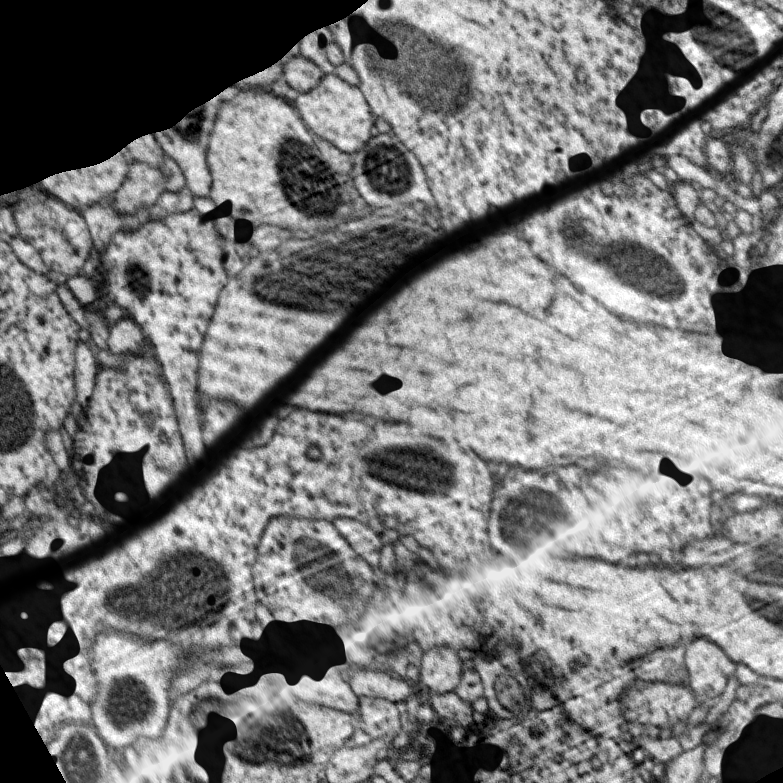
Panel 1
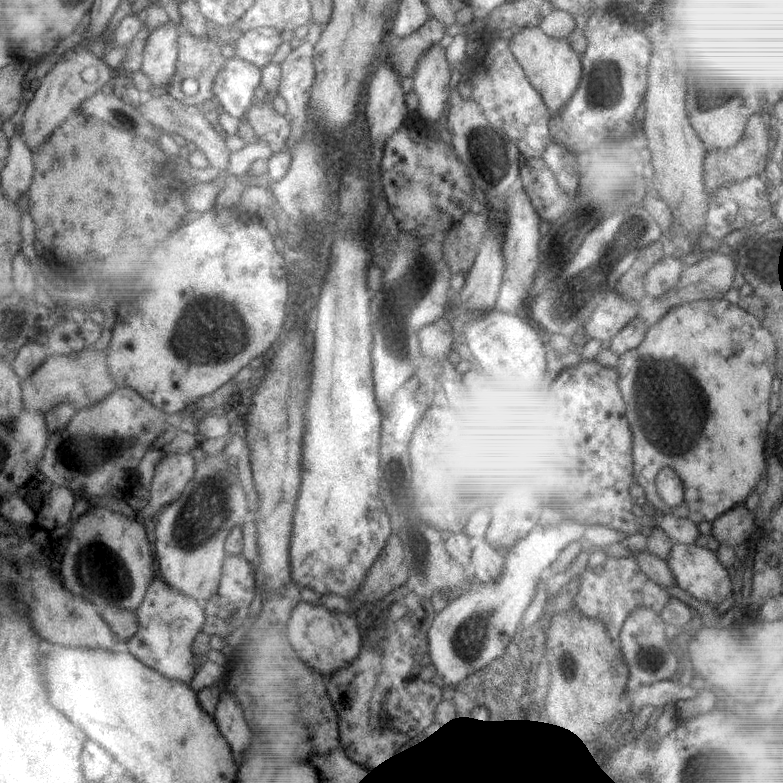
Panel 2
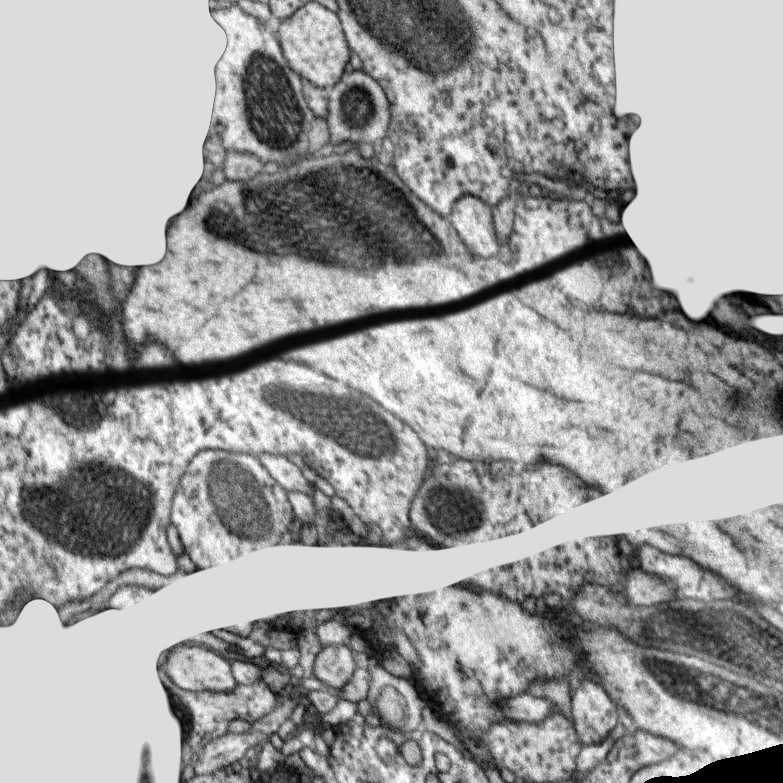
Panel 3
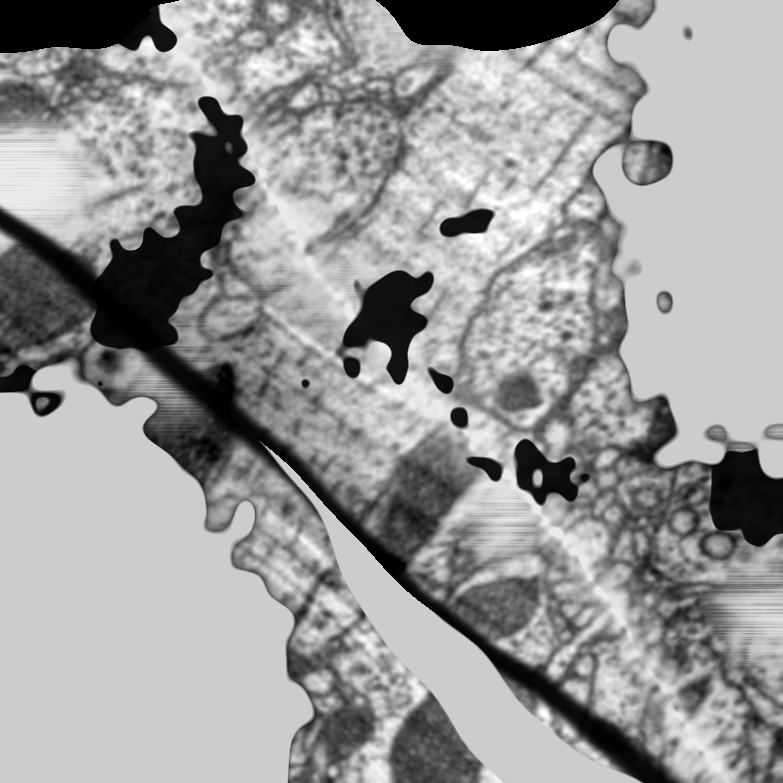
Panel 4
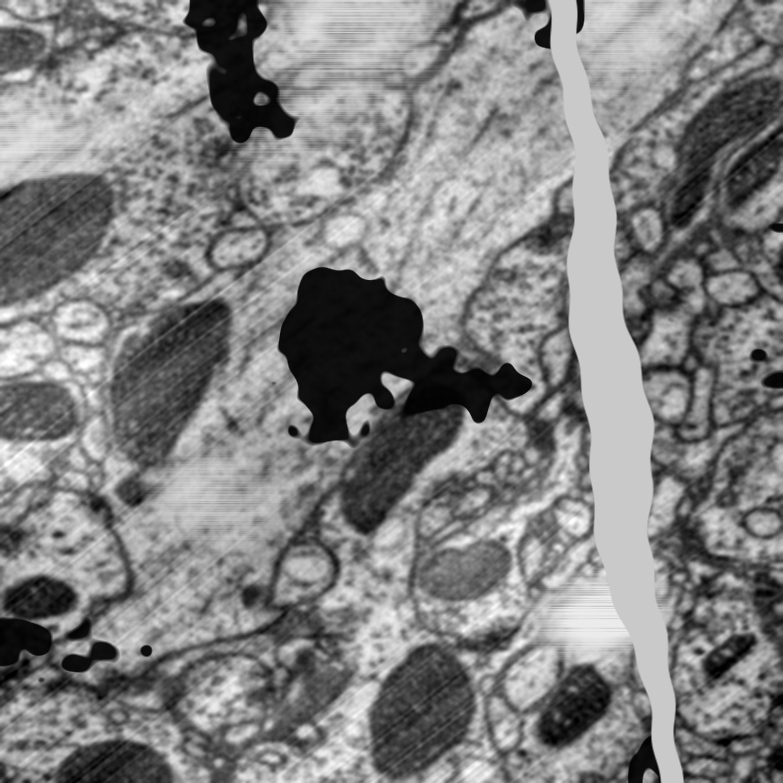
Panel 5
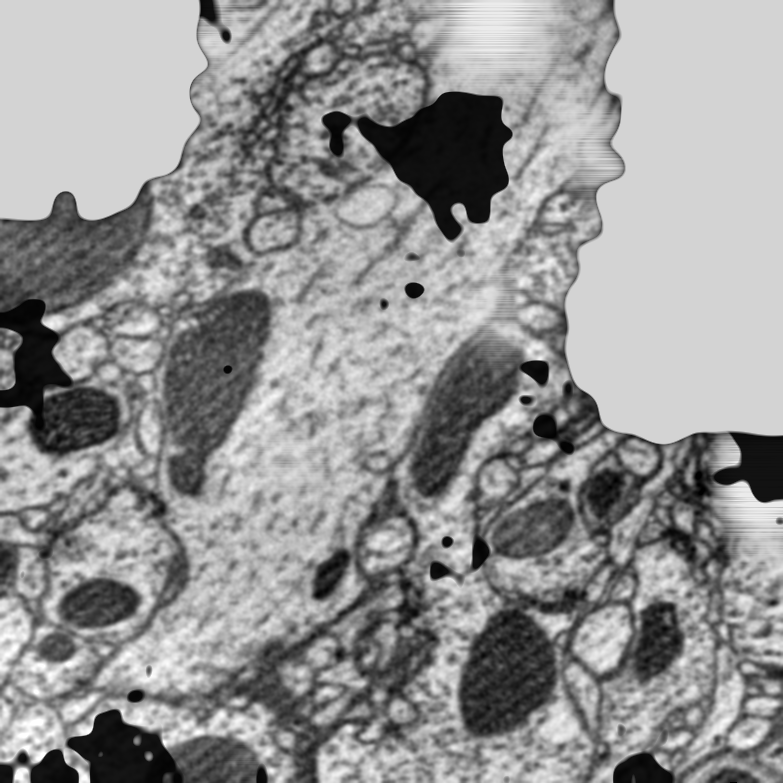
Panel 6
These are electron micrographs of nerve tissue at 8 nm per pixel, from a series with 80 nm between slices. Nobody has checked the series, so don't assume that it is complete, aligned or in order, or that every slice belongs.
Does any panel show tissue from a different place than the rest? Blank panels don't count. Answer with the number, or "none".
2

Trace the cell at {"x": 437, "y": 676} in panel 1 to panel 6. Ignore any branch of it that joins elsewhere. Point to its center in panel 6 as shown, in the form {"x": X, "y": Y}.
{"x": 641, "y": 458}

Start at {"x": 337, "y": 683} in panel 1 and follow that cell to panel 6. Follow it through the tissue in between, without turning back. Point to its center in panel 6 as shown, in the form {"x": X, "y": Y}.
{"x": 600, "y": 641}

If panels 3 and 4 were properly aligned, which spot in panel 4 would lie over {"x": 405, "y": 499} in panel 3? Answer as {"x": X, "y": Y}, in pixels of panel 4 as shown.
{"x": 496, "y": 431}

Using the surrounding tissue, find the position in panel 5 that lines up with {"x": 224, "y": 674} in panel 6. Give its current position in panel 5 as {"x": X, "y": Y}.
{"x": 144, "y": 682}

